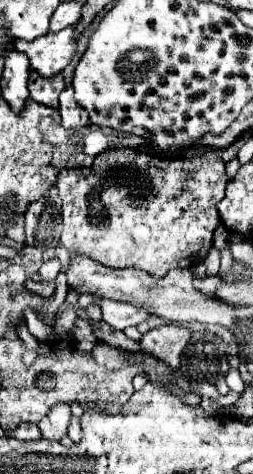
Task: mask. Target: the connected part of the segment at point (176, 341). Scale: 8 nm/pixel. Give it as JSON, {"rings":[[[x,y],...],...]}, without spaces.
{"rings":[[[164,325],[164,327],[156,327],[148,333],[144,333],[138,343],[144,351],[152,353],[160,361],[168,363],[170,367],[178,367],[180,355],[184,351],[186,343],[190,341],[190,335],[192,333],[188,327]]]}

